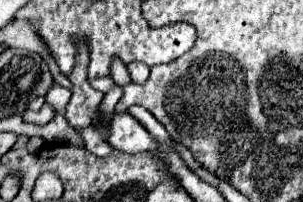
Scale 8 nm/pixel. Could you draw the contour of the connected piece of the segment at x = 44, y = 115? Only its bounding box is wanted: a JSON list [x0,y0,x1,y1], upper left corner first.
[24,103,54,124]

